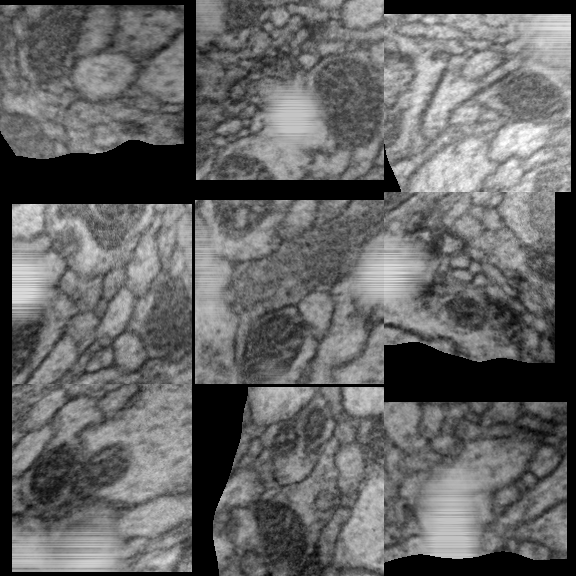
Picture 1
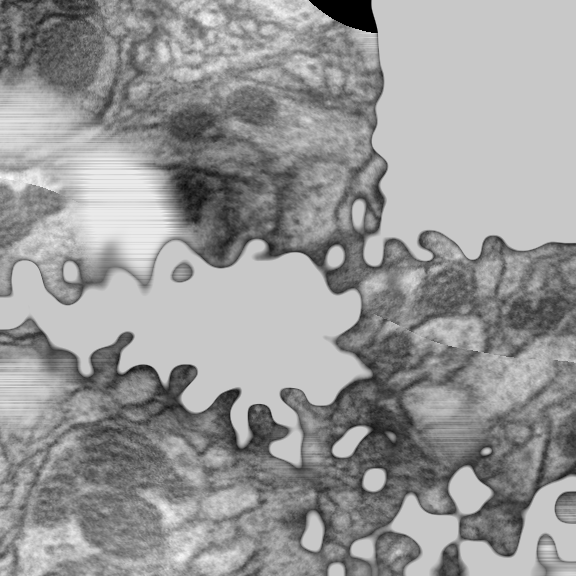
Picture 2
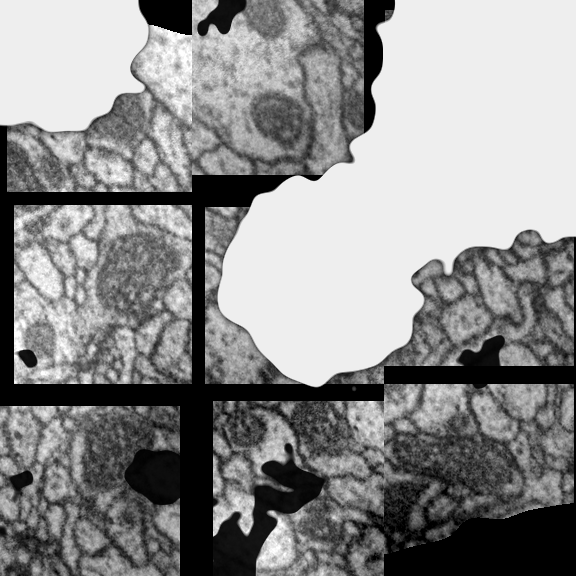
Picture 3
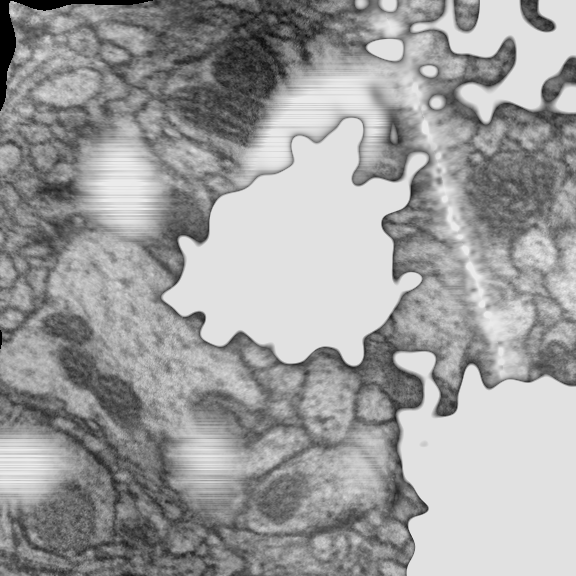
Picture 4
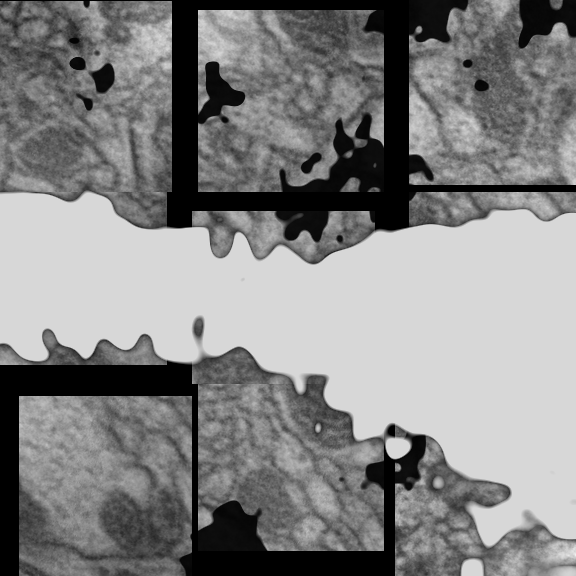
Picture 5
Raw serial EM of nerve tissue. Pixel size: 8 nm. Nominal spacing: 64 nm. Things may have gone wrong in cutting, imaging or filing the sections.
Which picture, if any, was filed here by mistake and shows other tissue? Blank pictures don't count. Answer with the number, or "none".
none

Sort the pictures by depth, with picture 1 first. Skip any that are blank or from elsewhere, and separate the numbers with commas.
1, 5, 2, 3, 4

